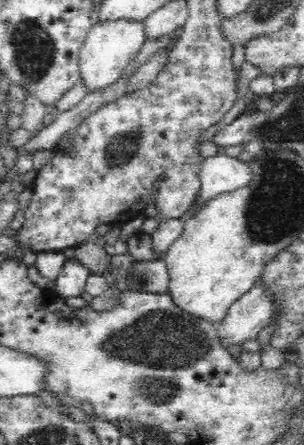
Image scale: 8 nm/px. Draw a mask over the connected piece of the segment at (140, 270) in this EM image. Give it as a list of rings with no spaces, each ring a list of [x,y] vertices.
[[[164,257],[136,259],[128,272],[131,289],[169,294],[170,277]]]

